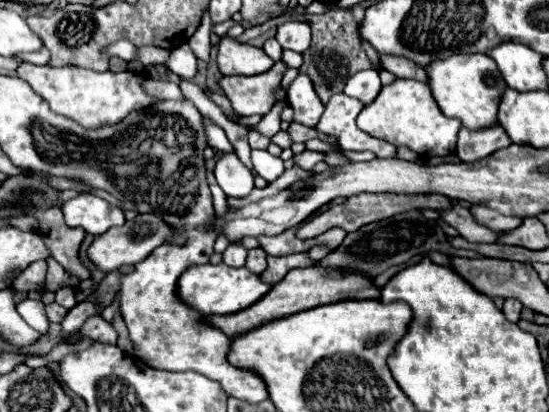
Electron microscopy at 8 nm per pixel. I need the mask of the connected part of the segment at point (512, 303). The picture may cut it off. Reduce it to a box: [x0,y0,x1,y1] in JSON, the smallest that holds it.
[502,300,522,322]

